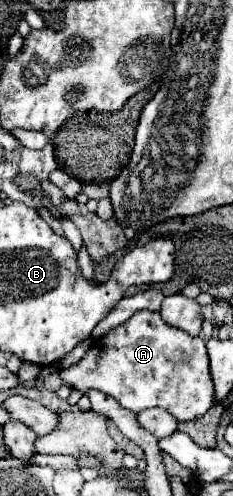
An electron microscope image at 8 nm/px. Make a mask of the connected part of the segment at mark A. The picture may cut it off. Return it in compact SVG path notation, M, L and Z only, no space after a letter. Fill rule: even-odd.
M151 311L135 313L129 321L97 339L79 363L59 371L59 377L83 395L91 389L103 391L133 413L159 405L179 423L203 417L215 403L205 341L167 325L159 313Z

